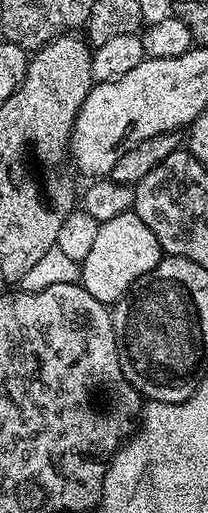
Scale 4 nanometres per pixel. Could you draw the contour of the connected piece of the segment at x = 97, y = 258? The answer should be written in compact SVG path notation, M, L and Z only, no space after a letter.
M134 211L114 215L114 219L100 222L90 255L86 255L80 266L80 281L84 289L94 295L94 299L115 303L134 282L160 262L161 256L162 250L158 239L154 239L154 231L150 231L150 227L146 227Z

